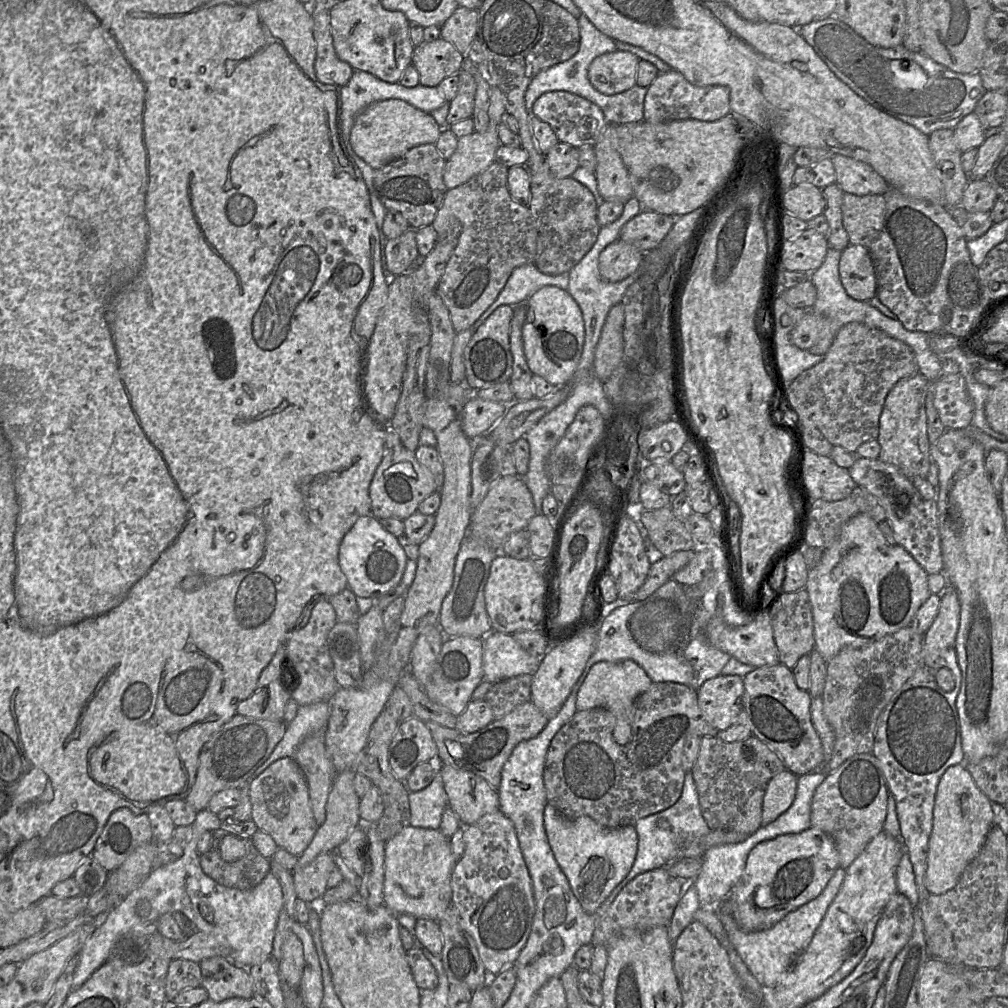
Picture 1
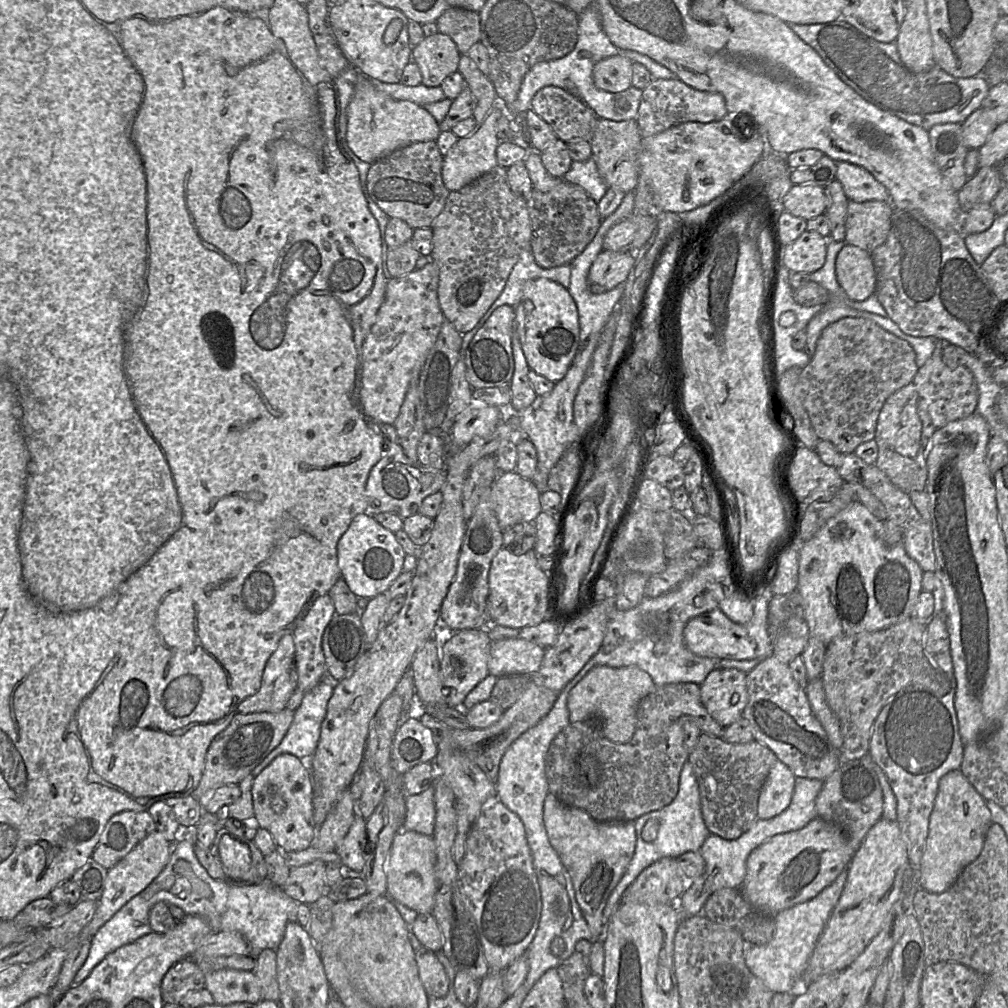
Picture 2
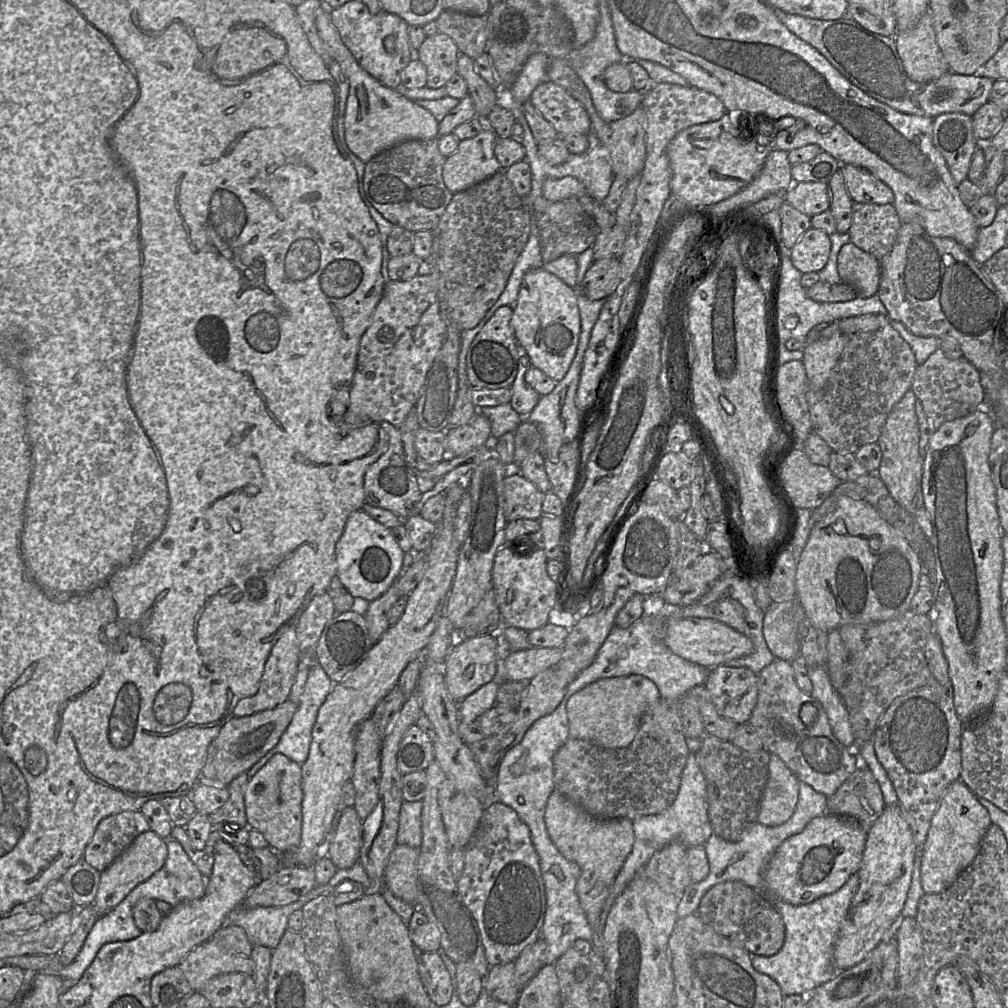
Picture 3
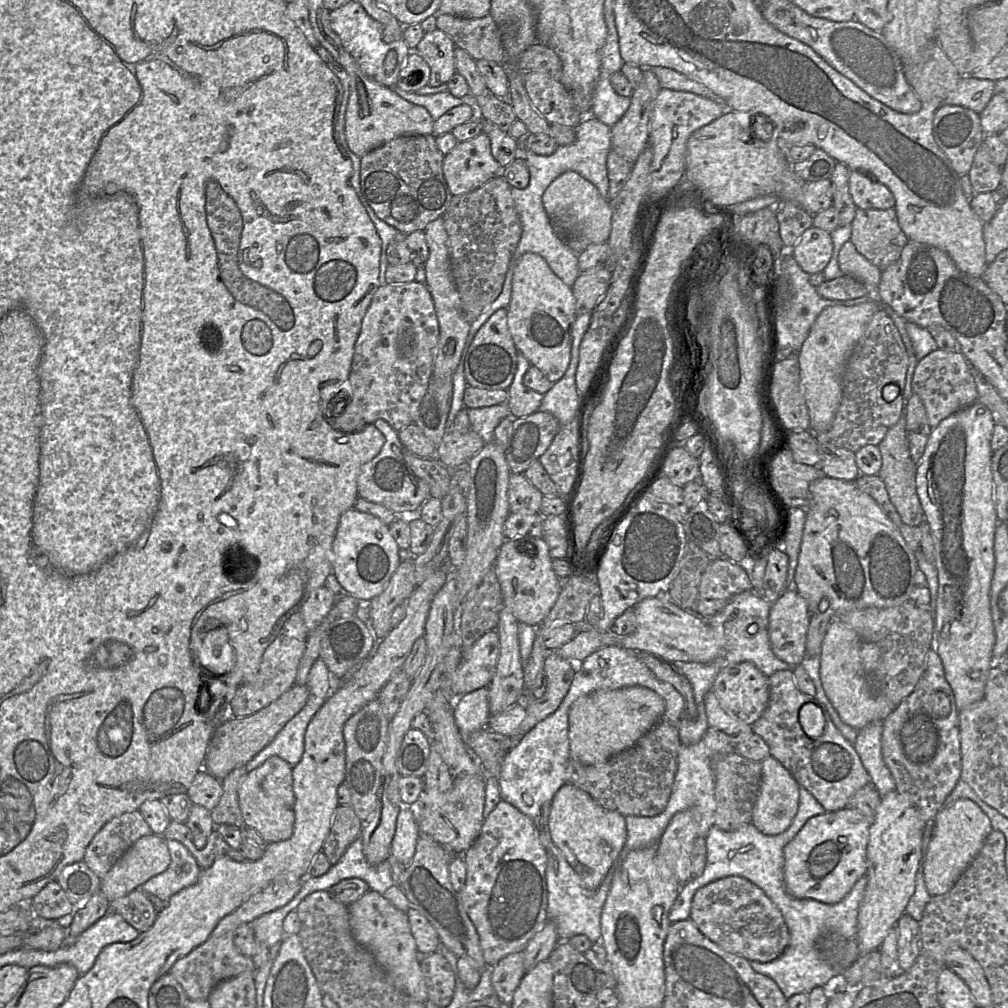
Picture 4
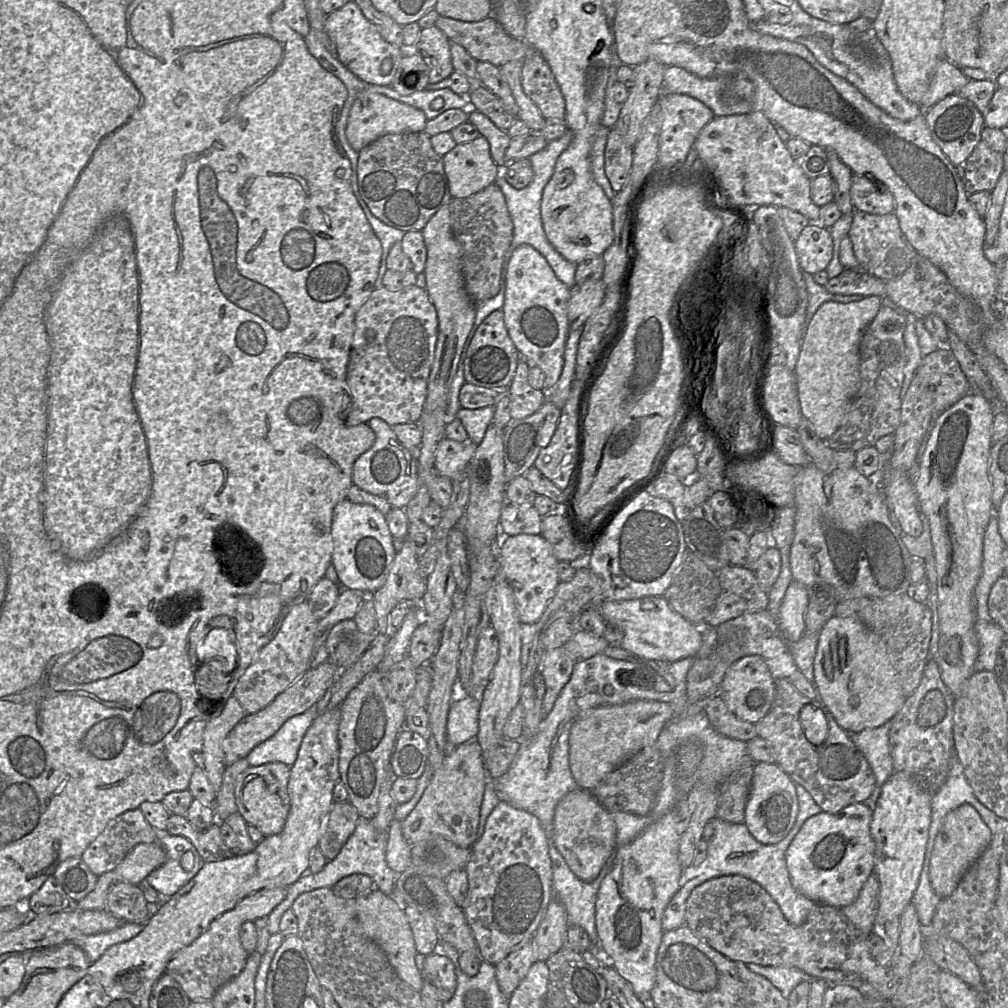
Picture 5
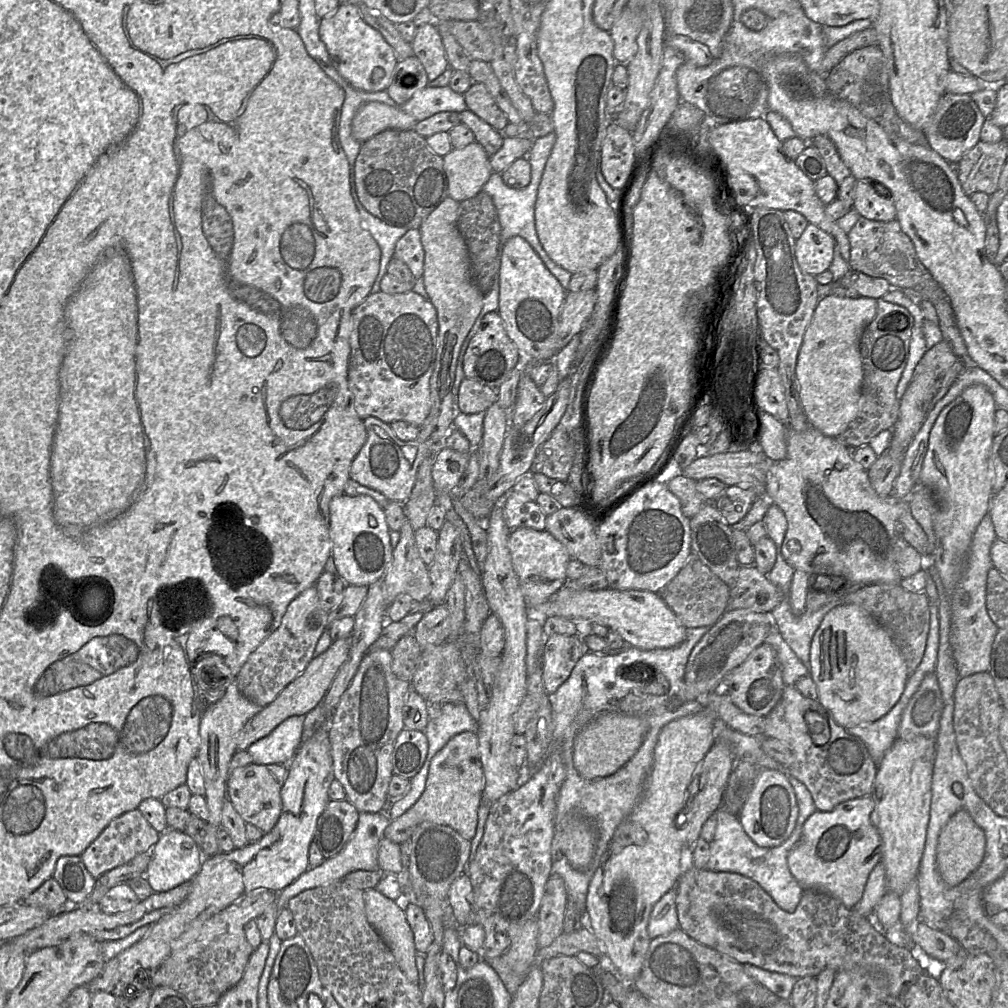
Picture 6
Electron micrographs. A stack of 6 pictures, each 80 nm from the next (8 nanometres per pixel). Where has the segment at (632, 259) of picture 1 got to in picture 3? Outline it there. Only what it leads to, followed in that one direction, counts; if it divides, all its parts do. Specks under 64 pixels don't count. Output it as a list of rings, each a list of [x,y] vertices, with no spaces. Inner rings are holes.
[[[619,259],[595,260],[581,283],[581,291],[589,300],[605,299],[617,288],[621,280]]]

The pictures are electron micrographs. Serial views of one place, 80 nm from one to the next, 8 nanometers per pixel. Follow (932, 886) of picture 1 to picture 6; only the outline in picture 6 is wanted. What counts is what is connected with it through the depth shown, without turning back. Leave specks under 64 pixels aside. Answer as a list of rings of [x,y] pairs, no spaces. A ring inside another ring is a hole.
[[[960,810],[952,815],[939,835],[936,848],[937,869],[945,884],[955,887],[963,882],[983,861],[985,847],[984,831],[967,811]]]

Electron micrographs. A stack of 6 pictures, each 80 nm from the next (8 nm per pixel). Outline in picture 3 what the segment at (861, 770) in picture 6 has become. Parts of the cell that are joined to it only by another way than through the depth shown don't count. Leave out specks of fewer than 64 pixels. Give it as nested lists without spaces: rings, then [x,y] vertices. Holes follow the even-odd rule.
[[[775,658],[757,677],[758,699],[748,722],[760,737],[763,748],[778,756],[799,781],[826,797],[833,795],[858,768],[857,754],[833,735],[822,705],[798,687],[791,662]],[[804,703],[812,703],[817,709],[817,719],[812,726],[804,725],[799,717]]]

